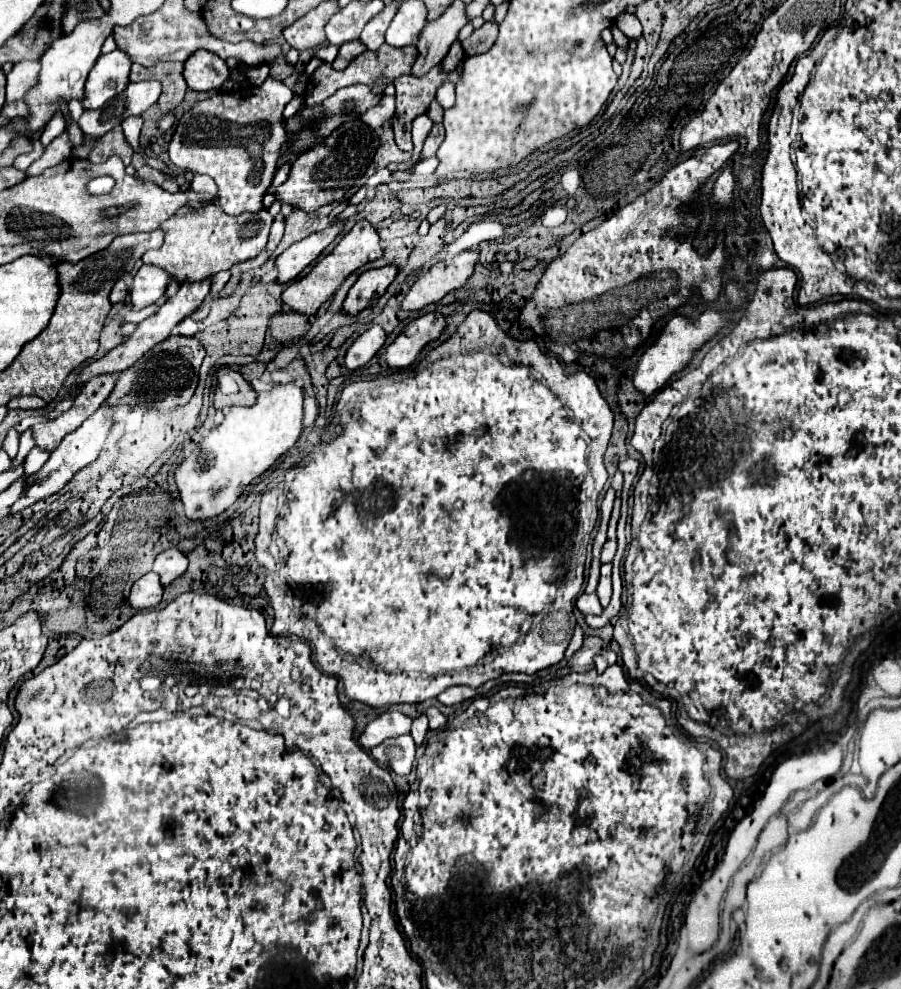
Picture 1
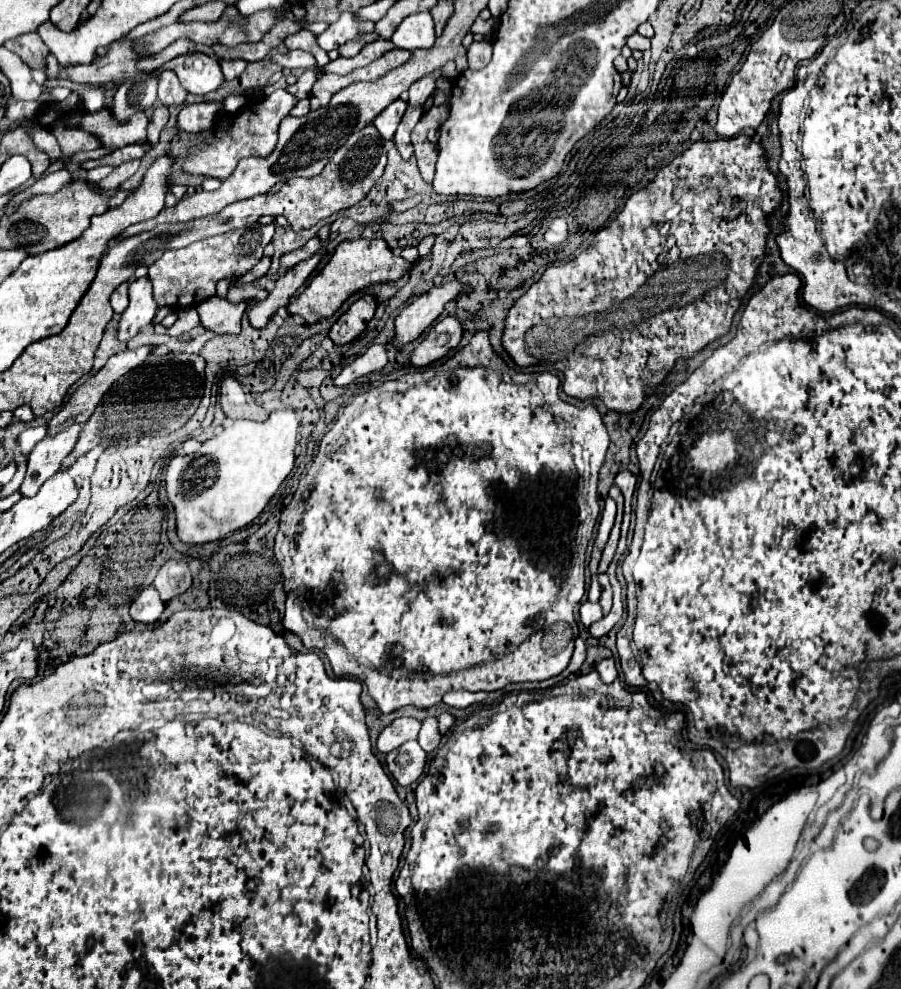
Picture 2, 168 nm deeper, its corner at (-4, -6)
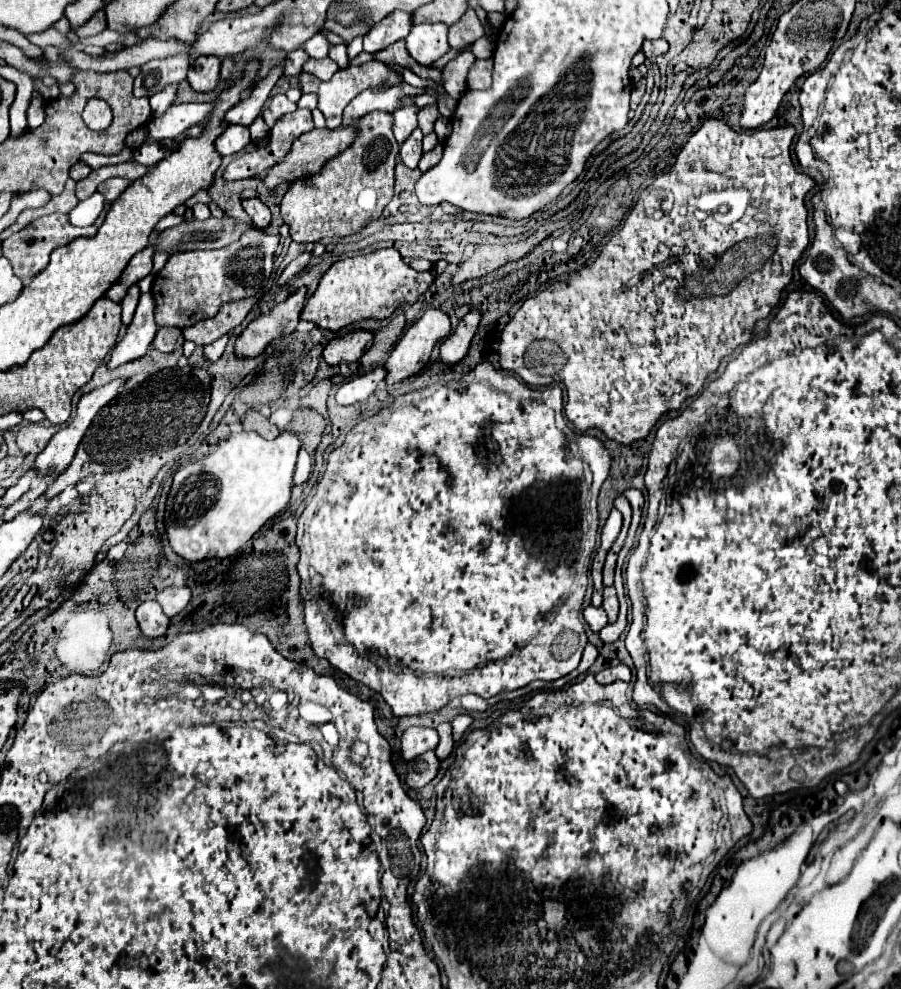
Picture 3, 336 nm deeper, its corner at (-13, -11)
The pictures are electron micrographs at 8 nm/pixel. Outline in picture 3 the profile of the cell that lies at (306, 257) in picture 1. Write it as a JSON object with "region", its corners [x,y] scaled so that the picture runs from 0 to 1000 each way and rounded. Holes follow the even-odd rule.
{"region":[[[333,291],[324,295],[315,305],[306,307],[297,317],[289,317],[286,322],[282,322],[264,340],[260,358],[264,362],[284,362],[302,344],[324,338],[331,330],[337,303],[340,291]]]}

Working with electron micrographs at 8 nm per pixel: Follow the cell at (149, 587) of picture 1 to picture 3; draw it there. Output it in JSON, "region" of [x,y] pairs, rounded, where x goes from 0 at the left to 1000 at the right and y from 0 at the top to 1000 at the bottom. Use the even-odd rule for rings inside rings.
{"region":[[[173,607],[158,609],[153,613],[153,617],[151,617],[151,627],[153,627],[155,639],[162,645],[178,645],[178,643],[182,643],[184,637],[186,637],[186,631],[189,631],[189,625],[182,623],[180,613]]]}

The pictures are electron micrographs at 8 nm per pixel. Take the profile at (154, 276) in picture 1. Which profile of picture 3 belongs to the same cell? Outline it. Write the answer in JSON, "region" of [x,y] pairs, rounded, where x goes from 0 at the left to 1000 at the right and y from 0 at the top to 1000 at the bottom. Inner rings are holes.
{"region":[[[158,297],[147,328],[140,332],[138,342],[127,350],[127,354],[122,358],[120,372],[127,374],[135,368],[158,362],[162,358],[162,354],[166,352],[166,348],[173,340],[173,334],[175,334],[175,330],[171,326],[171,301],[166,297]]]}

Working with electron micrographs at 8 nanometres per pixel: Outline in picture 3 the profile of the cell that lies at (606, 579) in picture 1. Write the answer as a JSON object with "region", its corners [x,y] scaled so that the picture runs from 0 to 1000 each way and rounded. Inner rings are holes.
{"region":[[[681,593],[670,595],[670,609],[668,609],[668,615],[670,615],[673,621],[675,621],[675,627],[677,627],[677,629],[684,629],[684,623],[686,623],[686,605],[684,605]]]}

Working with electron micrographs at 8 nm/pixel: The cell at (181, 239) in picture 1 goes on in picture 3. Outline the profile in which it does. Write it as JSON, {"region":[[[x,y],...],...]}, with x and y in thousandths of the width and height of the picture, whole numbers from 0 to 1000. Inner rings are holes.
{"region":[[[280,231],[266,239],[264,245],[244,251],[244,253],[209,253],[209,255],[195,255],[189,259],[186,267],[173,277],[171,289],[169,289],[169,299],[173,305],[171,317],[173,317],[173,328],[175,330],[195,330],[200,334],[215,330],[222,324],[235,322],[246,307],[251,305],[262,305],[269,301],[284,299],[295,285],[300,283],[302,277],[302,261],[304,253],[309,251],[309,239],[293,237],[286,231]]]}

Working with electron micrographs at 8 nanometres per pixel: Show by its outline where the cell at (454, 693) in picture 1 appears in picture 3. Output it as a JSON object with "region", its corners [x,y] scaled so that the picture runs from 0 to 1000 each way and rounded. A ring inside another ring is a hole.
{"region":[[[517,702],[511,706],[513,710],[513,716],[515,718],[539,718],[544,714],[544,708],[537,708],[533,704],[526,704],[526,702]]]}

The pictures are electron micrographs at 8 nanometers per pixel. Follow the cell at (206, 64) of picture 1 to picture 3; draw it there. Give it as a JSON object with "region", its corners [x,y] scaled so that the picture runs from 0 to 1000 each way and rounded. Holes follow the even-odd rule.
{"region":[[[222,57],[215,63],[215,69],[209,71],[209,81],[218,93],[233,93],[240,89],[244,79],[244,59]]]}

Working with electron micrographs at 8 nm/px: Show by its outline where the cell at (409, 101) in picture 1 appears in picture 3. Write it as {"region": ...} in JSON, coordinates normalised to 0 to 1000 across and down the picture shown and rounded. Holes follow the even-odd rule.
{"region":[[[462,129],[444,150],[444,160],[453,170],[462,170],[468,160],[468,133]]]}

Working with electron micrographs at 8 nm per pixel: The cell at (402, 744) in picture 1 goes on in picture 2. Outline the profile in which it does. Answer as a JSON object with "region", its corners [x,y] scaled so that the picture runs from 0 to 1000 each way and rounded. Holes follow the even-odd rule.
{"region":[[[452,749],[445,755],[432,759],[427,769],[438,790],[452,796],[469,782],[472,767],[474,767],[474,761],[467,757],[467,753],[463,749]]]}

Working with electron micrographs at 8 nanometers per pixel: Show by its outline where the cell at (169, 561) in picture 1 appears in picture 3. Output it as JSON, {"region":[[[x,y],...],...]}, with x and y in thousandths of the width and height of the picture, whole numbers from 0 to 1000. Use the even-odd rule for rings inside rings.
{"region":[[[186,593],[173,603],[173,609],[180,613],[186,625],[200,621],[211,609],[211,595],[209,593]]]}

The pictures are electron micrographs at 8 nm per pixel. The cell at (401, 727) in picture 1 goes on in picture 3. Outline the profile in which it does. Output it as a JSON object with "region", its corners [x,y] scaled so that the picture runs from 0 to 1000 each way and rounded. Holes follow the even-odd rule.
{"region":[[[453,736],[446,744],[446,766],[451,770],[464,766],[466,762],[475,760],[475,758],[482,758],[486,754],[488,746],[486,746],[486,740],[482,736]]]}

